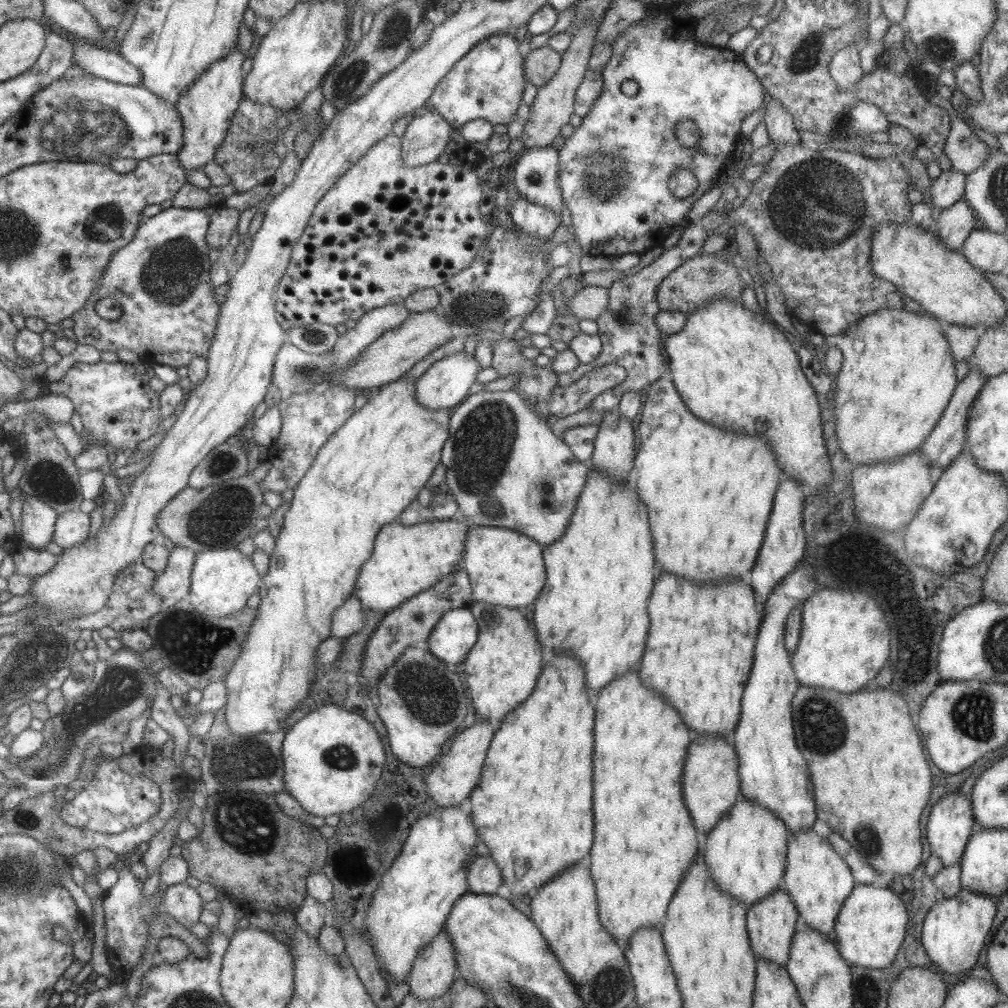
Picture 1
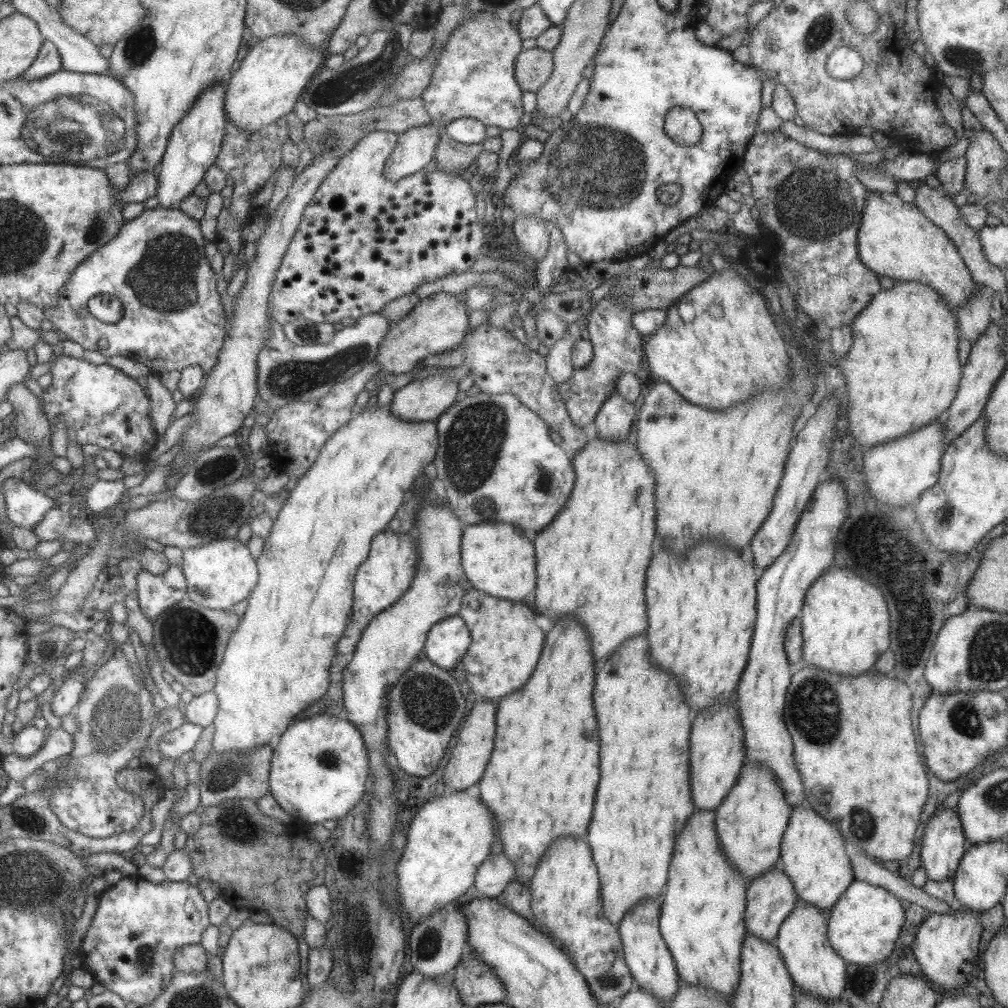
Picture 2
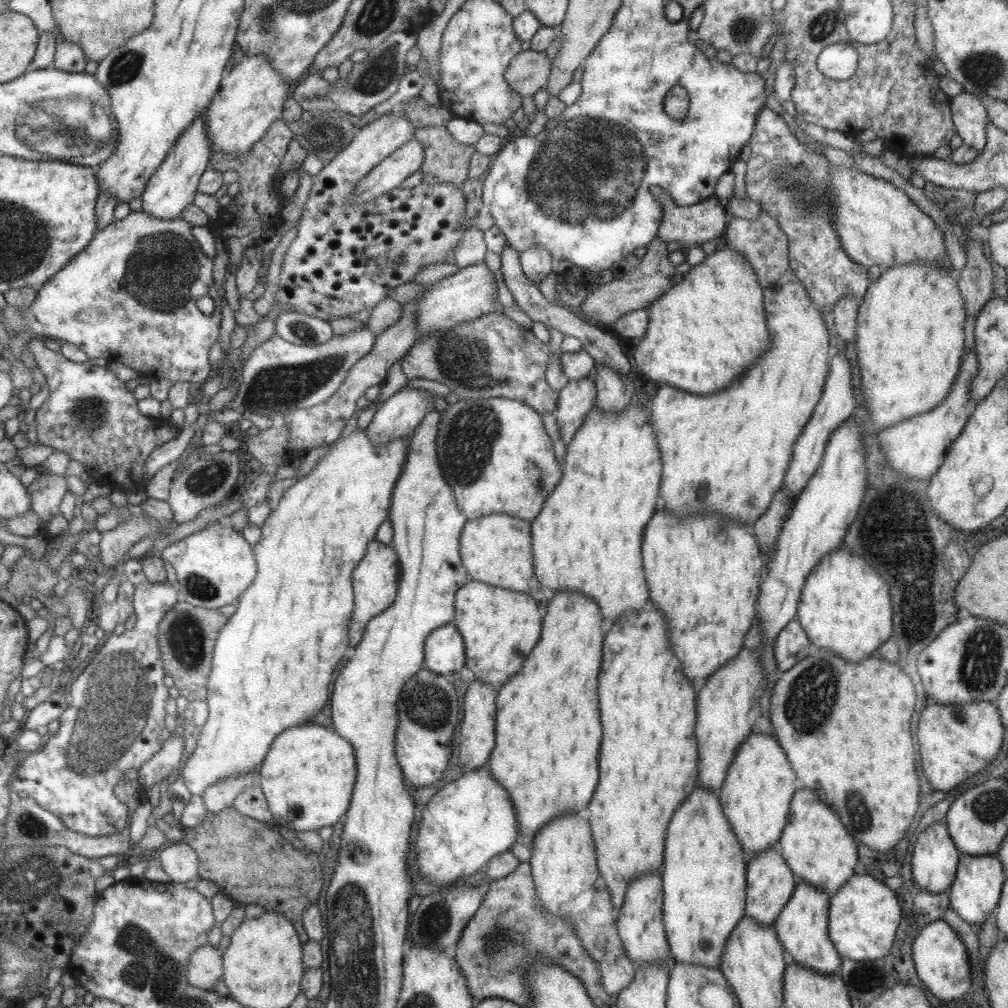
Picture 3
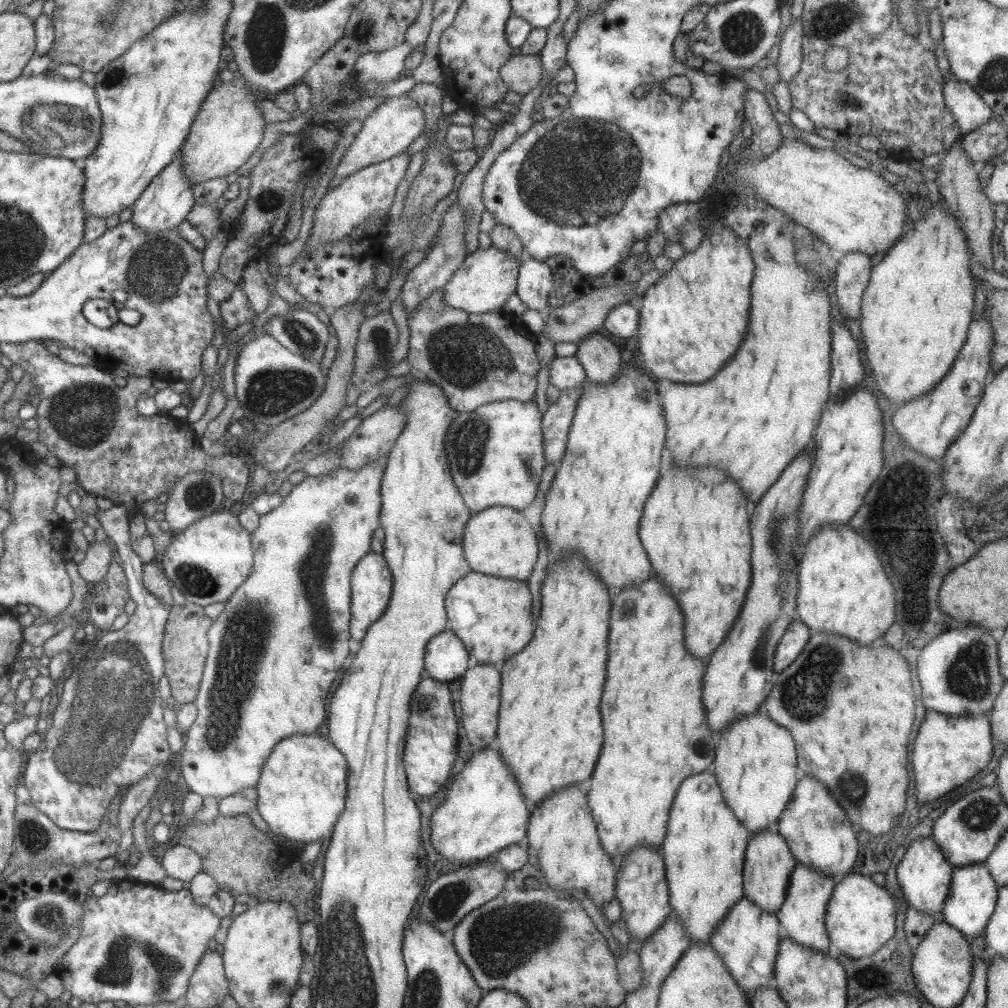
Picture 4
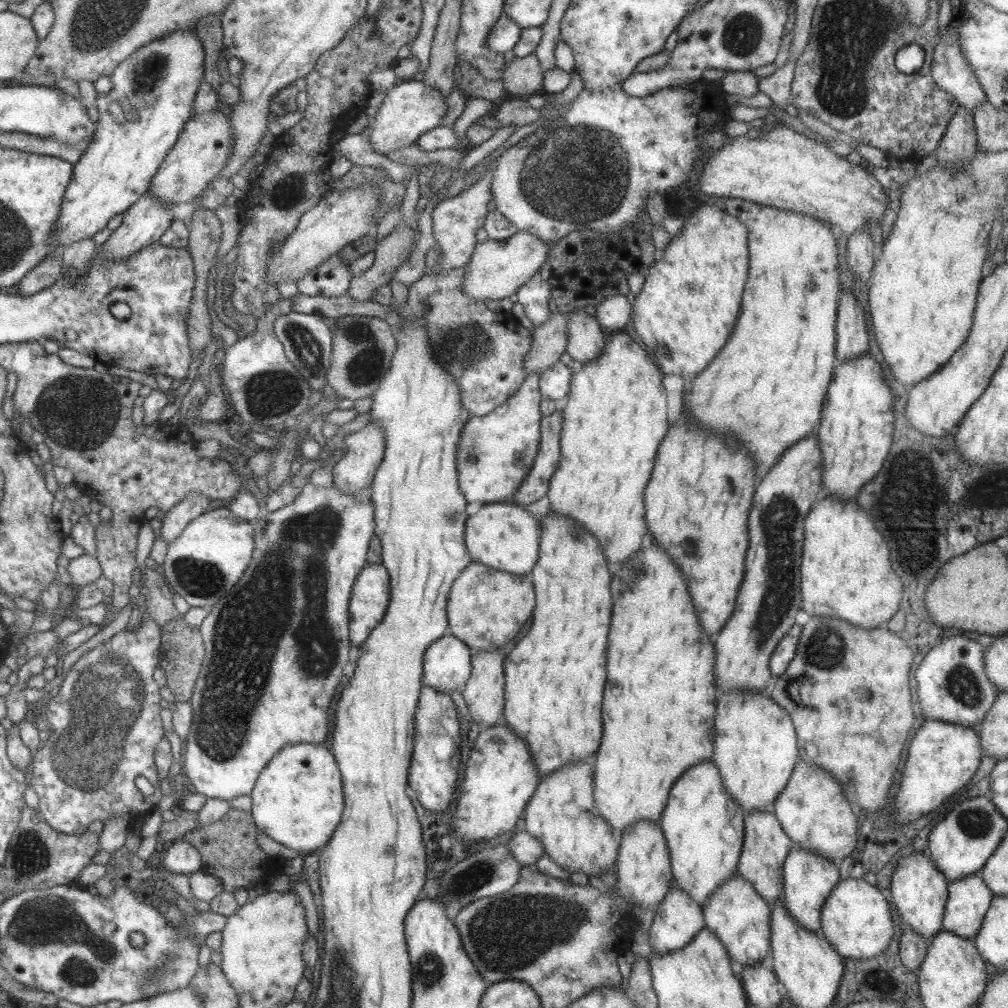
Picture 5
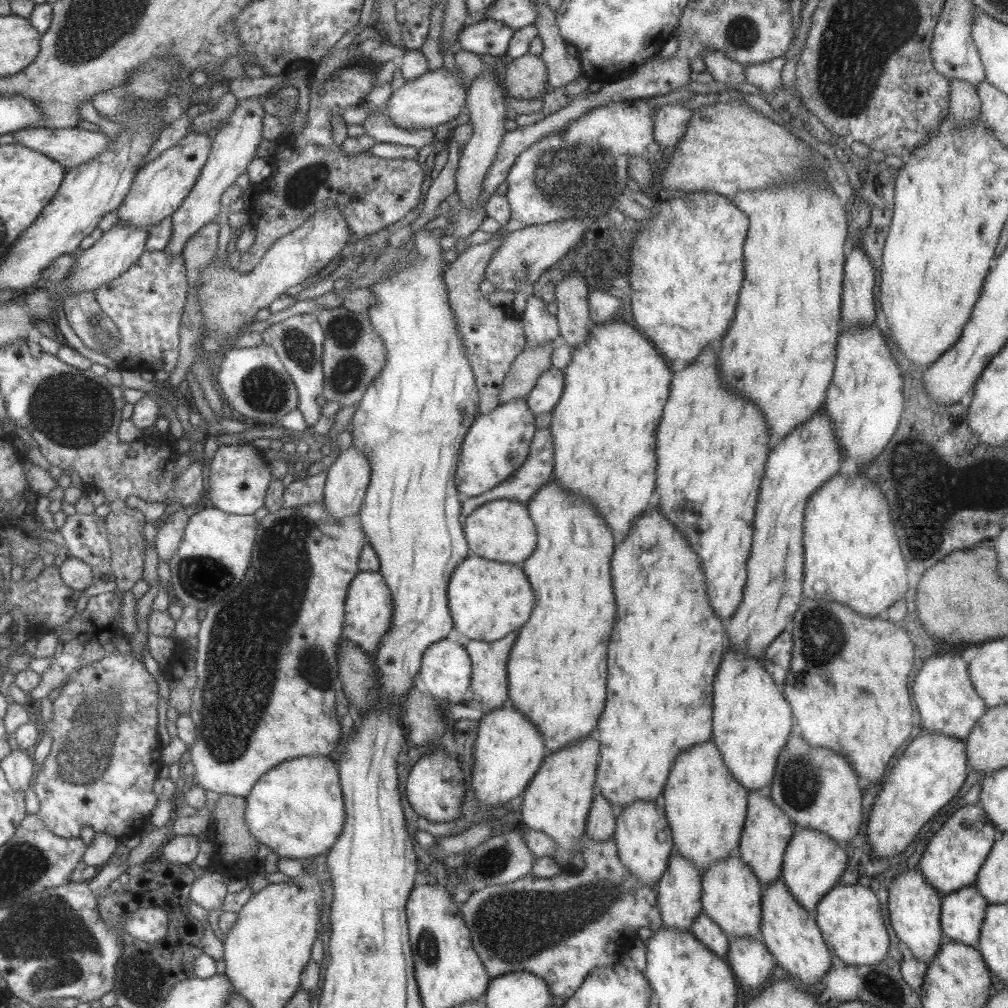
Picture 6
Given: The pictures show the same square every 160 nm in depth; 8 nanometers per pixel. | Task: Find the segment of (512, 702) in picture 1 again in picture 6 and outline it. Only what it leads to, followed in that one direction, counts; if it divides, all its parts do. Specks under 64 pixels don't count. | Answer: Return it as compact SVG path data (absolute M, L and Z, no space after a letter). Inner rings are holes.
M469 554L451 573L447 603L453 630L469 640L493 642L523 627L533 610L533 593L521 566Z

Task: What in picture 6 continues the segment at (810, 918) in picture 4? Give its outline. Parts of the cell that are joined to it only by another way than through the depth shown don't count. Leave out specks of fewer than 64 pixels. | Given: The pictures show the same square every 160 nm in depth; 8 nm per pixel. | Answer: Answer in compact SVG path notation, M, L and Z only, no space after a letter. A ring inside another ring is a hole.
M794 825L794 833L791 835L783 855L780 879L787 885L792 897L806 911L813 912L819 899L823 898L828 890L839 884L839 878L847 864L845 851L843 844L832 841L825 833Z

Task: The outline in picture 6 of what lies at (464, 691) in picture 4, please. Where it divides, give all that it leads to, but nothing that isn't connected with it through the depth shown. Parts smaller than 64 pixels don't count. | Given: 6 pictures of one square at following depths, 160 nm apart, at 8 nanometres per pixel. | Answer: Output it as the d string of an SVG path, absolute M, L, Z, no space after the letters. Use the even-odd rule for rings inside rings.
M514 631L493 642L468 640L463 644L471 662L468 696L471 702L481 706L483 712L498 709L508 699L507 657L517 636L519 634Z

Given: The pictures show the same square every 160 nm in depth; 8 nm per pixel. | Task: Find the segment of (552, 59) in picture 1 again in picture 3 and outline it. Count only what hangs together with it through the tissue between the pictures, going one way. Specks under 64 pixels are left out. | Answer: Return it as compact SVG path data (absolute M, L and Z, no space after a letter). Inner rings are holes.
M519 51L507 65L503 76L507 84L521 97L532 96L545 86L550 73L550 62L544 51Z

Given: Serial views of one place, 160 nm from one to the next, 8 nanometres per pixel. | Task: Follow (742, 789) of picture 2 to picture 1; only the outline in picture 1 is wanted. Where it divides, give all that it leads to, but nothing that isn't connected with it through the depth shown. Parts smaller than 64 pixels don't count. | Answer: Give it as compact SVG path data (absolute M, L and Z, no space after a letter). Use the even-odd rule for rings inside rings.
M739 794L738 799L722 814L711 830L702 836L701 854L706 862L711 880L736 901L743 903L746 908L754 902L770 895L782 884L786 865L786 844L789 830L784 822L772 813L772 810L748 801Z

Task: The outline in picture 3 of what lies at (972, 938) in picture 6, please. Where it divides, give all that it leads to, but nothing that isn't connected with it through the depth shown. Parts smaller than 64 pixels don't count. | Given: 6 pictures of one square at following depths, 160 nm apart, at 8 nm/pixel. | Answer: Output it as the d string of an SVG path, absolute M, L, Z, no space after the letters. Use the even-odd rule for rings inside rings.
M995 854L961 855L956 868L956 876L947 890L949 895L948 906L967 924L979 926L992 916L1001 894L1003 881L1006 878L1007 874L1003 873L1001 863Z

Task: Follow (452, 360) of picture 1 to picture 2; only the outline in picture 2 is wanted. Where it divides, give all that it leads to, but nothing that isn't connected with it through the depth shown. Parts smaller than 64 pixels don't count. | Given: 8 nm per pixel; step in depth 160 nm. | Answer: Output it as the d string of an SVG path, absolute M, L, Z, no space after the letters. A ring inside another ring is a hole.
M439 375L426 377L421 380L410 381L406 385L399 388L393 394L390 401L390 413L394 414L399 420L407 422L423 422L436 420L436 418L447 408L450 408L456 400L457 383L451 379L444 379Z

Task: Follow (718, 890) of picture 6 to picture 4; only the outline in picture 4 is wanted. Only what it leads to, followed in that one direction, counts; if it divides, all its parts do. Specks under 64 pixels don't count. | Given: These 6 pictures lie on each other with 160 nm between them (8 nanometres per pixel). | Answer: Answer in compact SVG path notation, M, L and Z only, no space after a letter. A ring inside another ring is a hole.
M743 894L731 906L718 925L709 933L708 943L721 957L725 968L744 990L747 997L759 987L775 988L774 960L781 937L780 924L775 913L768 913L755 906Z

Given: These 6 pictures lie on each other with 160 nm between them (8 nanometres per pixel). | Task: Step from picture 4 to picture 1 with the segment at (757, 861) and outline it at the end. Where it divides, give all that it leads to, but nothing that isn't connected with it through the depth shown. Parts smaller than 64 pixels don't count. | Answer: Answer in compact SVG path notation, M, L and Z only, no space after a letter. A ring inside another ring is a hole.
M779 886L770 895L754 902L746 909L746 929L752 952L764 961L773 961L784 967L786 963L789 943L796 931L800 918L791 897Z

